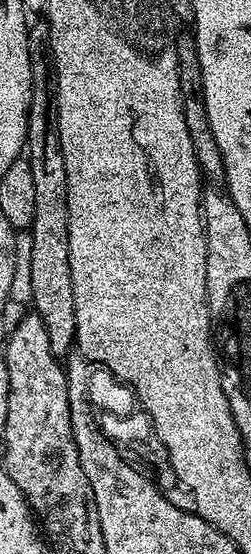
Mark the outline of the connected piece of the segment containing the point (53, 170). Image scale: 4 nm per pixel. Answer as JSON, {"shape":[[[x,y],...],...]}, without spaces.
{"shape":[[[35,23],[29,25],[29,58],[31,59],[31,103],[29,104],[29,135],[27,138],[27,156],[31,163],[31,176],[35,182],[35,215],[33,216],[33,224],[29,226],[28,233],[31,235],[31,302],[32,312],[39,315],[39,319],[43,319],[43,327],[47,327],[47,340],[51,343],[51,351],[58,359],[65,359],[70,356],[71,350],[74,348],[77,339],[77,328],[75,327],[75,291],[71,287],[71,255],[69,254],[69,208],[67,207],[67,163],[63,163],[63,151],[59,143],[59,135],[57,134],[57,114],[55,112],[55,74],[53,71],[53,63],[49,51],[49,27],[48,24]]]}

